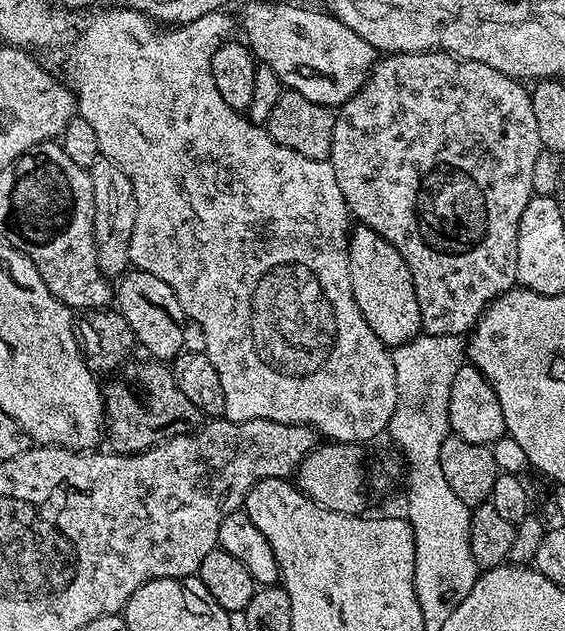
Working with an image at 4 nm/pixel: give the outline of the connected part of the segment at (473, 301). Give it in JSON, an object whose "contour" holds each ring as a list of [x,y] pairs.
{"contour":[[[431,51],[429,53],[392,53],[375,60],[373,69],[366,76],[366,82],[337,110],[334,118],[334,130],[332,131],[332,151],[328,158],[332,171],[336,171],[336,183],[340,183],[340,191],[346,200],[346,208],[361,224],[366,225],[372,231],[376,231],[385,241],[392,243],[396,251],[408,263],[410,274],[416,287],[416,303],[420,303],[420,319],[422,320],[422,333],[425,335],[436,335],[437,337],[457,337],[469,334],[478,321],[482,318],[482,312],[490,306],[500,295],[504,295],[508,290],[518,285],[518,276],[516,275],[516,239],[518,238],[518,228],[520,227],[520,215],[524,215],[524,207],[528,207],[531,197],[535,196],[532,187],[532,171],[536,164],[536,155],[540,155],[543,149],[540,143],[540,131],[536,128],[536,115],[532,112],[532,99],[530,98],[531,90],[525,89],[521,80],[504,75],[484,63],[475,61],[463,61],[461,57],[451,57],[449,53],[441,51]]]}

